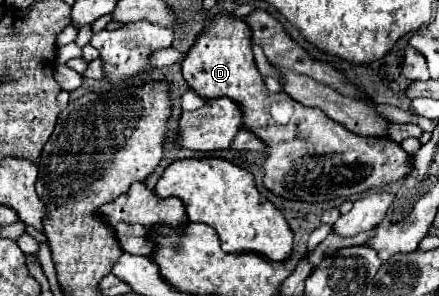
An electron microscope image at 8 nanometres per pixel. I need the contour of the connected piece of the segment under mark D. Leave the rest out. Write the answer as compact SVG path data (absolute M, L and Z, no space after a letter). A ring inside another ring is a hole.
M216 16L208 30L198 36L194 46L188 50L182 62L182 74L188 86L204 100L214 98L230 98L242 110L242 128L250 130L256 138L266 144L266 160L264 160L264 188L272 194L282 196L286 200L302 200L302 202L326 202L336 198L348 198L354 194L362 194L370 188L378 188L390 182L400 180L410 172L410 156L396 144L394 140L370 140L366 136L354 136L350 130L334 124L326 114L316 108L306 108L294 102L286 92L268 94L264 92L264 80L254 64L252 48L250 48L250 28L246 28L244 20L236 16Z

